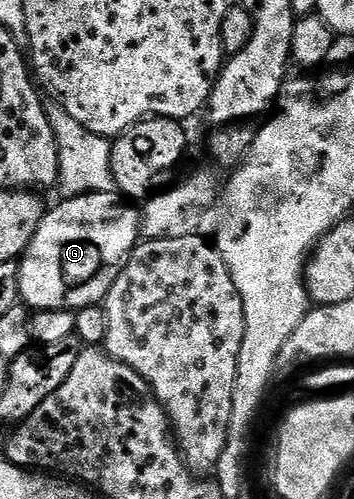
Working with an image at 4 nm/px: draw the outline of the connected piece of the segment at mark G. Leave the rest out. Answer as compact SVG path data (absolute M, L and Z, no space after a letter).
M92 192L89 196L73 196L61 201L53 212L52 209L45 211L43 222L19 261L20 300L32 310L79 310L99 305L141 239L141 217L137 209L135 212L127 208L123 204L125 201L116 192Z

